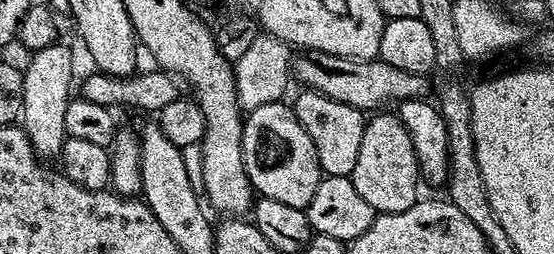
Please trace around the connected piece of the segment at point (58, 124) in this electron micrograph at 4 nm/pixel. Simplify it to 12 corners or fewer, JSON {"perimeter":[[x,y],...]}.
{"perimeter":[[71,51],[34,52],[21,126],[36,155],[58,160],[73,92]]}

